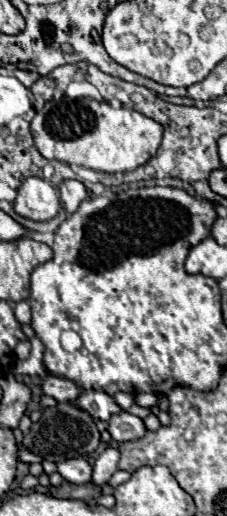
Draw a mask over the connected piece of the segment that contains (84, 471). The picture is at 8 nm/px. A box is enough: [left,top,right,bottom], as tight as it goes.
[58,458,92,484]

